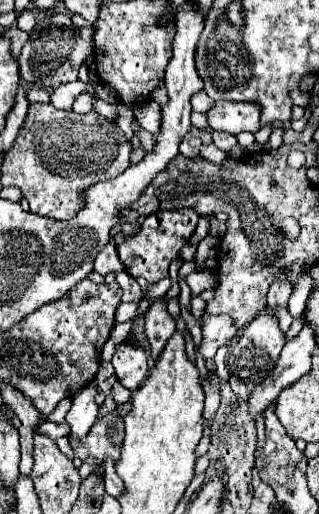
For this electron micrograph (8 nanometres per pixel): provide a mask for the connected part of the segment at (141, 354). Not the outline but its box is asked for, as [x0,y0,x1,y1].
[112,344,148,390]

